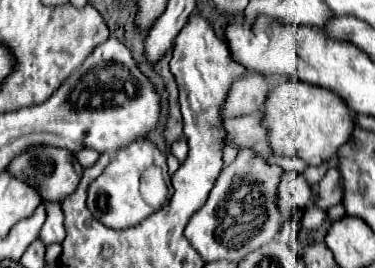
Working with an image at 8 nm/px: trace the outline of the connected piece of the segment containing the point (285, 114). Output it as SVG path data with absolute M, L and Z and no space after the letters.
M288 79L276 83L268 93L262 111L262 127L268 131L272 155L294 157L296 153L306 165L320 165L322 161L332 159L338 147L350 139L354 123L350 109L338 95L322 87L312 87L310 83Z

